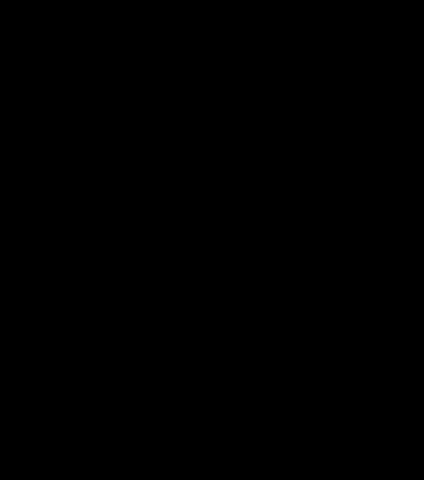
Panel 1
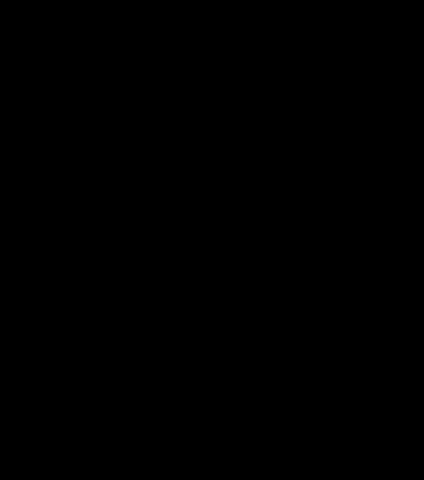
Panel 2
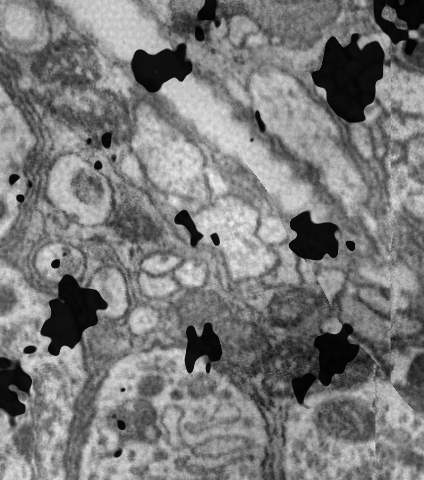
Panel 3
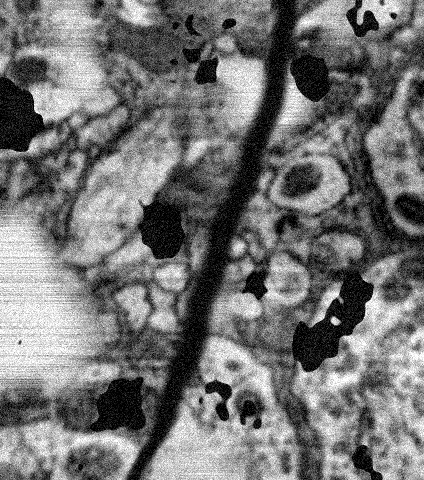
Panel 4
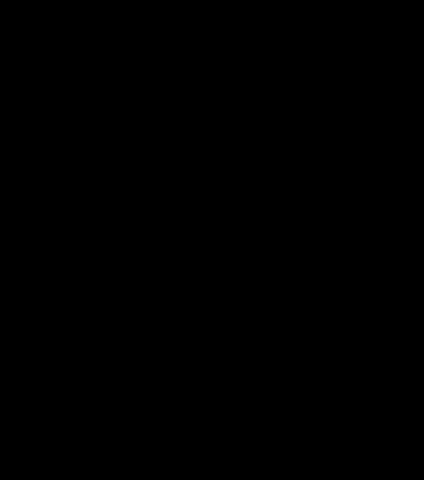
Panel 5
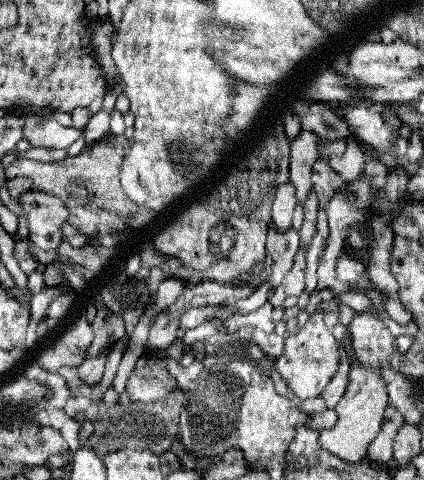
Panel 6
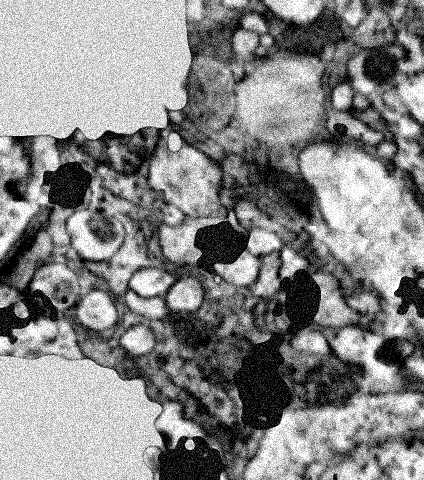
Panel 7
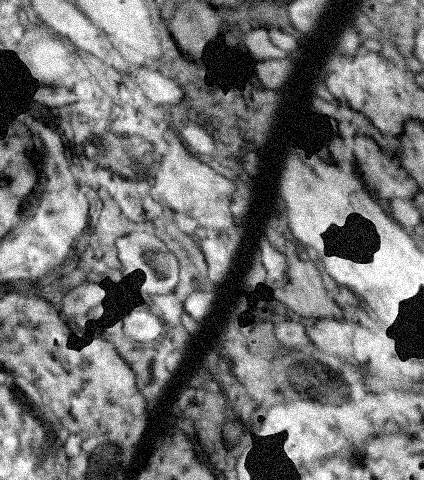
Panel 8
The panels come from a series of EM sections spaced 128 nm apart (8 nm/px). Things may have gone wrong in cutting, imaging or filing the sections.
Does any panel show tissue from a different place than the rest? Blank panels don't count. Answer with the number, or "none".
6

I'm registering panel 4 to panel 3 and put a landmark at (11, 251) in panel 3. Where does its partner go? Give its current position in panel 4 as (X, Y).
(391, 236)

